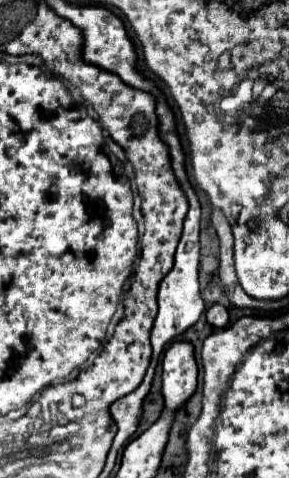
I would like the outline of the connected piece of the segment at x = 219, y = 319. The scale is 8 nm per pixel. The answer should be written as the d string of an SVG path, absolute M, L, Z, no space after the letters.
M213 304L213 306L209 308L209 312L207 312L207 322L210 323L210 325L224 328L228 321L228 312L221 306L221 304Z

